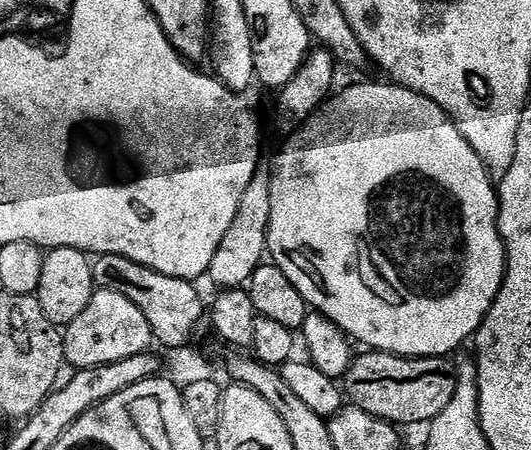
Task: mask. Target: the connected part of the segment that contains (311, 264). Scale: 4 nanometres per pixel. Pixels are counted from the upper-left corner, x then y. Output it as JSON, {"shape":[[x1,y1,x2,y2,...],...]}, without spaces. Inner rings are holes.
{"shape":[[382,81,382,82,383,82,383,83,359,83,359,84,357,84,357,85,356,85,356,87,351,87,351,88,349,88,349,89,348,89,348,91,343,91,343,92,341,92,341,93,340,93,340,95,339,95,339,96,337,96,337,95,338,95,338,94,336,94,336,95,335,95,335,96,334,96,334,98,332,98,332,99,331,99,331,100,330,100,330,102,328,102,328,103,327,103,327,104,326,104,326,106,324,106,324,107,323,107,323,108,322,108,322,109,320,109,320,110,318,110,318,111,317,111,317,112,315,112,315,114,314,114,314,115,313,115,313,116,311,116,311,118,310,118,310,119,308,119,308,120,307,120,307,122,305,122,305,123,303,123,303,124,302,124,302,126,300,126,300,127,299,127,299,128,298,128,298,130,296,130,296,131,295,131,295,132,294,132,294,134,293,134,293,135,291,135,291,136,290,136,290,138,288,138,288,139,287,139,287,140,286,140,286,142,285,142,285,143,287,143,287,144,285,144,285,145,284,145,284,147,283,147,283,152,281,152,281,153,280,153,280,155,279,155,279,156,277,156,277,157,276,157,276,159,275,159,275,167,274,167,274,166,273,166,273,170,272,170,272,171,271,171,271,192,272,192,272,193,273,193,273,205,272,205,272,206,271,206,271,224,270,224,270,225,269,225,269,229,268,229,268,230,267,230,267,249,268,249,268,252,269,252,269,259,270,259,270,262,271,262,271,263,272,263,272,264,274,264,274,266,276,266,276,267,279,267,279,268,280,268,280,269,281,269,281,273,285,273,285,277,289,277,289,281,293,281,293,286,294,286,294,287,295,287,295,288,297,288,297,293,301,293,301,297,305,297,305,301,306,301,306,302,307,302,307,306,308,306,308,308,311,308,311,309,314,309,314,310,315,310,315,307,316,307,316,309,317,309,317,310,319,310,319,311,316,311,316,312,318,312,318,314,319,314,319,315,320,315,320,316,322,316,322,318,325,318,325,319,330,319,330,320,331,320,331,322,333,322,333,323,336,323,336,324,337,324,337,326,339,326,339,327,340,327,340,328,341,328,341,329,342,329,342,330,343,330,343,334,344,334,344,335,346,335,346,336,348,336,348,337,350,337,350,338,351,338,351,339,352,339,352,340,355,340,355,339,360,339,360,341,361,341,361,342,363,342,363,343,364,343,364,345,365,345,365,346,364,346,364,348,367,348,367,349,374,349,374,350,377,350,377,351,385,351,385,352,387,352,387,354,389,354,389,355,402,355,402,356,404,356,404,357,410,357,410,358,412,358,412,359,430,359,430,358,432,358,432,357,447,357,447,354,449,354,449,353,450,353,450,351,455,351,455,350,457,350,457,349,458,349,458,347,459,347,459,346,461,346,461,345,462,345,462,343,463,343,463,342,465,342,465,341,466,341,466,339,467,339,467,338,469,338,469,337,470,337,470,335,471,335,471,338,472,338,472,336,474,336,474,335,475,335,475,334,476,334,476,332,478,332,478,330,479,330,479,328,480,328,480,327,482,327,482,326,483,326,483,323,484,323,484,322,486,322,486,320,487,320,487,315,488,315,488,314,490,314,490,312,491,312,491,311,492,311,492,310,493,310,493,308,494,308,494,306,495,306,495,300,496,300,496,299,498,299,498,298,499,298,499,291,500,291,500,290,501,290,501,288,503,288,503,278,504,278,504,277,505,277,505,276,506,276,506,275,507,275,507,248,506,248,506,247,504,247,504,246,503,246,503,238,502,238,502,237,501,237,501,236,499,236,499,196,498,196,498,194,497,194,497,187,496,187,496,184,495,184,495,183,494,183,494,182,493,182,493,176,492,176,492,174,491,174,491,172,490,172,490,171,488,171,488,170,487,170,487,166,486,166,486,165,484,165,484,164,483,164,483,162,482,162,482,161,481,161,481,157,480,157,480,156,479,156,479,155,478,155,478,153,477,153,477,152,475,152,475,150,473,150,473,148,471,148,471,146,470,146,470,145,468,145,468,143,467,143,467,138,466,138,466,137,465,137,465,136,464,136,464,135,462,135,462,134,461,134,461,132,460,132,460,131,459,131,459,128,458,128,458,127,456,127,456,126,455,126,455,124,454,124,454,123,452,123,452,122,451,122,451,120,450,120,450,118,449,118,449,116,448,116,448,114,447,114,447,112,446,112,446,111,442,111,442,109,441,109,441,108,440,108,440,107,438,107,438,106,437,106,437,104,436,104,436,103,434,103,434,102,433,102,433,101,432,101,432,99,427,99,427,98,426,98,426,97,424,97,424,96,423,96,423,95,418,95,418,94,417,94,417,92,416,92,416,91,411,91,411,90,409,90,409,88,408,88,408,87,400,87,400,86,398,86,398,85,392,85,392,84,391,84,391,83,390,83,390,82,387,82,387,81]]}

